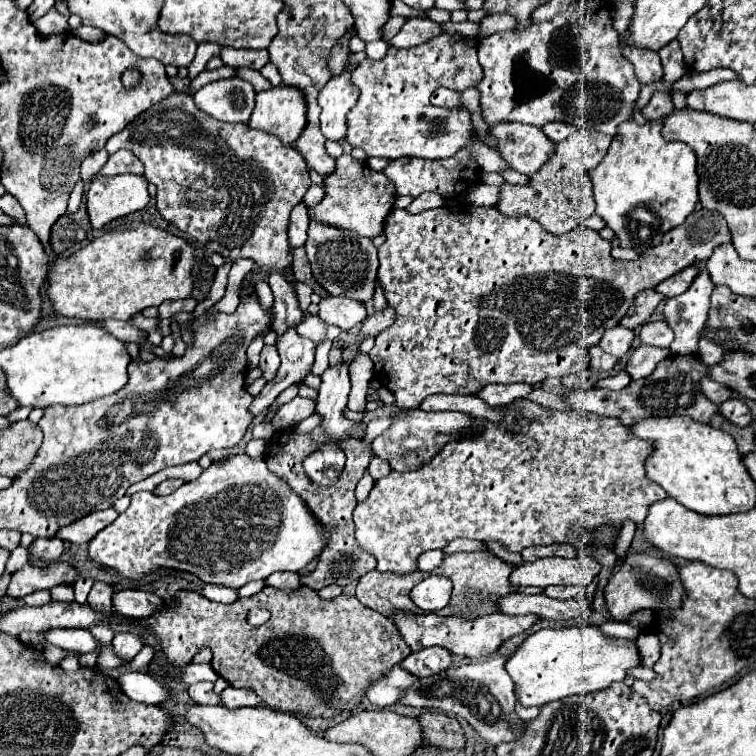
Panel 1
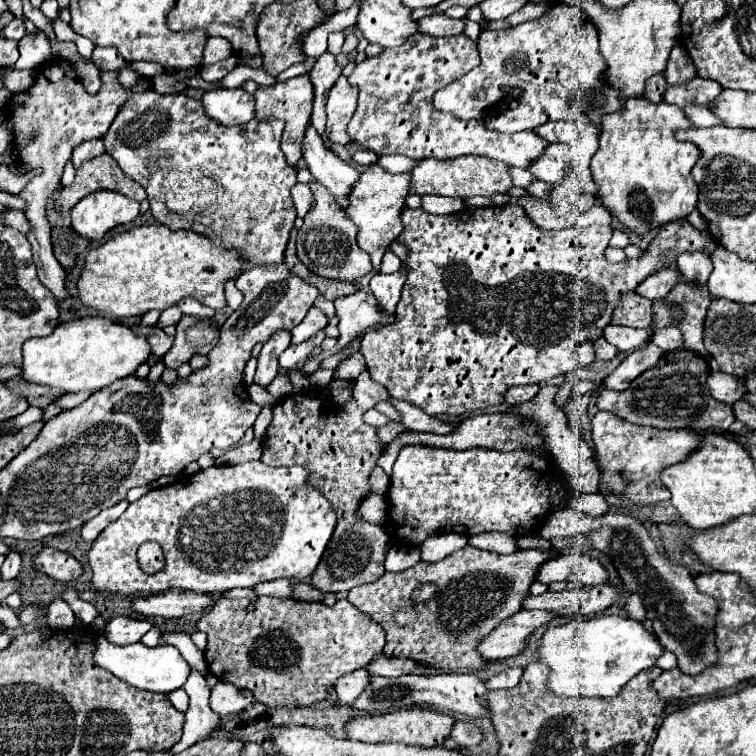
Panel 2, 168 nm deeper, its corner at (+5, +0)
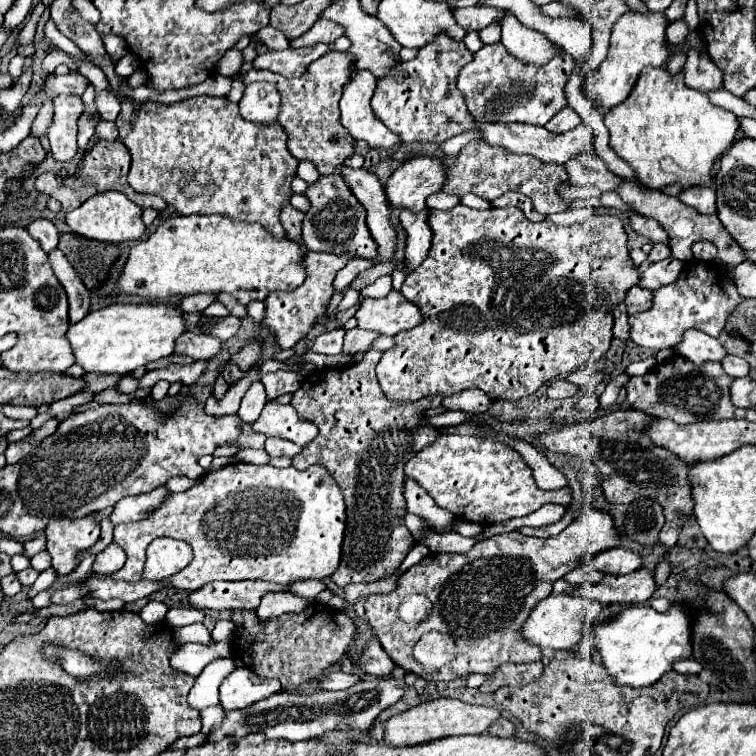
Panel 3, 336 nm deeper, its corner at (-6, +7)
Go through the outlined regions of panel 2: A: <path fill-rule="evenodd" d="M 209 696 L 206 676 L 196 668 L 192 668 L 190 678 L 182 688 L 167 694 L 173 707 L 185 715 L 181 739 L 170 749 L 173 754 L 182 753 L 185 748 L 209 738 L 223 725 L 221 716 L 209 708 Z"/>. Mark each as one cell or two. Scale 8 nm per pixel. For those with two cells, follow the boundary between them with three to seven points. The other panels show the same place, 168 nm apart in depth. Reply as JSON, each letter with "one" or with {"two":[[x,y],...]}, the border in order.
{"A":{"two":[[182,687],[188,697],[188,707],[185,713]]}}

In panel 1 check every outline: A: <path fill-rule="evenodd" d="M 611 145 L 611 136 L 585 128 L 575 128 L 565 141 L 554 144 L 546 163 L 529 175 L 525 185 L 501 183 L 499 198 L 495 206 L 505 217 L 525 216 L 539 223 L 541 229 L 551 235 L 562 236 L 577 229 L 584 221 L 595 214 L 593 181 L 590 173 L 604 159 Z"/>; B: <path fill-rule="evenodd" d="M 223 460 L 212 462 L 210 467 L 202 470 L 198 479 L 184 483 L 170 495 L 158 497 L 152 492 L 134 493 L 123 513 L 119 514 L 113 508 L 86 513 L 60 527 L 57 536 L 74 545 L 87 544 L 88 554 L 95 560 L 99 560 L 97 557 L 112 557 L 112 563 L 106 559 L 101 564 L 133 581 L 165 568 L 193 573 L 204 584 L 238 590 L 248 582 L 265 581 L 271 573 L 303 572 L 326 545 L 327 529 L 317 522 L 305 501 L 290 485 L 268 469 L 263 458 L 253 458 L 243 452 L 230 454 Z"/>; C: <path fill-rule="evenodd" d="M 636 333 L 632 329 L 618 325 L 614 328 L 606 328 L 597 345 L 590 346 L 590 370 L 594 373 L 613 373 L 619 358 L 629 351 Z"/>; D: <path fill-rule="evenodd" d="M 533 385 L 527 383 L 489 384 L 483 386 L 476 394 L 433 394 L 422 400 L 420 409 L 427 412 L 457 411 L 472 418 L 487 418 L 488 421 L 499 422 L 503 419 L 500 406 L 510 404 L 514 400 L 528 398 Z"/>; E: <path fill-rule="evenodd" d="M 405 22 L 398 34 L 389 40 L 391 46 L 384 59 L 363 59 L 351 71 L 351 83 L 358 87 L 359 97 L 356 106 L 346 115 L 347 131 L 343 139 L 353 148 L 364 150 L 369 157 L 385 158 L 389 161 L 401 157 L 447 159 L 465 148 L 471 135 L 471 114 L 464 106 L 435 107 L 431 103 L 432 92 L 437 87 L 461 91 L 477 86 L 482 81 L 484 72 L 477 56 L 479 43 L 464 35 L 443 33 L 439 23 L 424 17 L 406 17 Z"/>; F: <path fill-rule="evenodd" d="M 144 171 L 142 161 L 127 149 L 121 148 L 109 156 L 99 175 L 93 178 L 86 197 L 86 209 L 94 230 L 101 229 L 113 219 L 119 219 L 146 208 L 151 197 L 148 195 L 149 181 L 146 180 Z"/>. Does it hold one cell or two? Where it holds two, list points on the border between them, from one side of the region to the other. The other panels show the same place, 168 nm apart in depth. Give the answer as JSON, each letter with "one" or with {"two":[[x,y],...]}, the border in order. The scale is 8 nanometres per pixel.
{"A":"one","B":{"two":[[119,516],[104,526],[86,543]]},"C":{"two":[[596,346],[607,352],[618,358]]},"D":{"two":[[475,396],[487,403],[498,409]]},"E":{"two":[[442,32],[413,46],[401,48],[391,46]]},"F":{"two":[[99,174],[112,175],[126,172],[143,174]]}}

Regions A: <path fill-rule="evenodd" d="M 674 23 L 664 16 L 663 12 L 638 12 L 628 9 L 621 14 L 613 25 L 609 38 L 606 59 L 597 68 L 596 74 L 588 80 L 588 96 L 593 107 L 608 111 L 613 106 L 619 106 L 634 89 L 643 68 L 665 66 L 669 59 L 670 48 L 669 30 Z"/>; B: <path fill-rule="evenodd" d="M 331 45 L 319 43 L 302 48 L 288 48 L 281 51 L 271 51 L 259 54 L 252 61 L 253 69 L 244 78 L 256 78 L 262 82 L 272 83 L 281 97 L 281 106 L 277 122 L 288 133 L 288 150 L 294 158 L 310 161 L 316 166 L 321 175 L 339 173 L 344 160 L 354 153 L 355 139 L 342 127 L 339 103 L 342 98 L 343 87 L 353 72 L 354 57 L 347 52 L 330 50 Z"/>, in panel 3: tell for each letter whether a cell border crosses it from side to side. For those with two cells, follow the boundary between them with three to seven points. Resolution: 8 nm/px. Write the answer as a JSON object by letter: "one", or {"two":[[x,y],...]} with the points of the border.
{"A":"one","B":{"two":[[329,50],[312,61],[301,75],[297,77],[285,77],[265,68],[253,69]]}}

